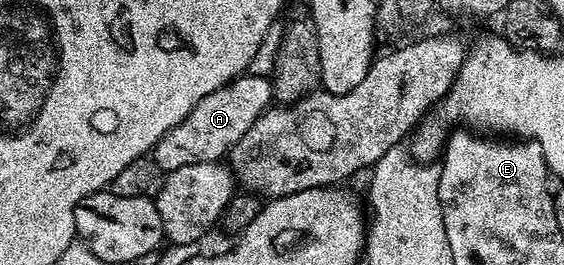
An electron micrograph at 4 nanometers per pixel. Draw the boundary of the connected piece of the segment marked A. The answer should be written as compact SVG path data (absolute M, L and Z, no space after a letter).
M253 75L236 77L228 85L223 85L218 91L206 95L206 99L202 99L198 107L194 107L194 111L190 111L190 115L182 119L182 123L178 123L173 129L166 131L166 135L162 135L154 150L154 160L165 174L172 173L178 167L190 167L190 163L219 162L238 143L238 139L242 139L242 135L246 135L246 131L254 127L254 123L265 109L273 104L273 101L273 82L268 77Z

